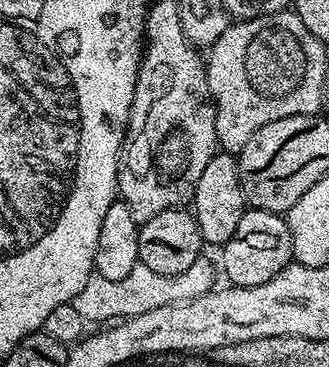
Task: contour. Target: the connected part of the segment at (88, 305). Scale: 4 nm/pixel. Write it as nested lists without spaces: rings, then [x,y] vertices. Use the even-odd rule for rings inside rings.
[[[199,258],[188,270],[175,276],[153,273],[152,270],[140,263],[127,274],[125,278],[113,280],[100,275],[93,275],[84,282],[84,290],[76,294],[73,306],[76,314],[80,314],[87,322],[93,320],[106,320],[104,322],[118,322],[125,317],[145,314],[158,306],[167,306],[169,303],[178,303],[181,300],[194,299],[196,296],[204,295],[215,287],[214,268],[205,258]]]

